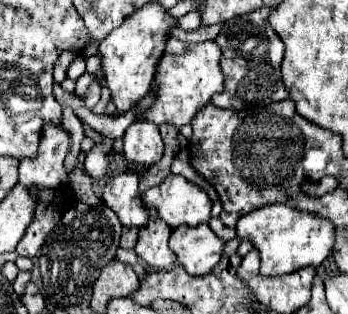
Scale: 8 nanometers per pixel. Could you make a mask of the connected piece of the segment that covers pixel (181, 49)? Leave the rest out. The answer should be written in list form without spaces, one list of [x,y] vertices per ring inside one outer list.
[[[174,37],[168,39],[164,57],[160,61],[158,69],[158,99],[154,105],[138,115],[138,119],[154,121],[156,125],[172,123],[176,127],[182,127],[194,119],[194,115],[210,103],[210,99],[224,89],[224,73],[220,71],[220,57],[222,51],[216,45],[216,41],[204,41],[204,43],[184,43]]]

